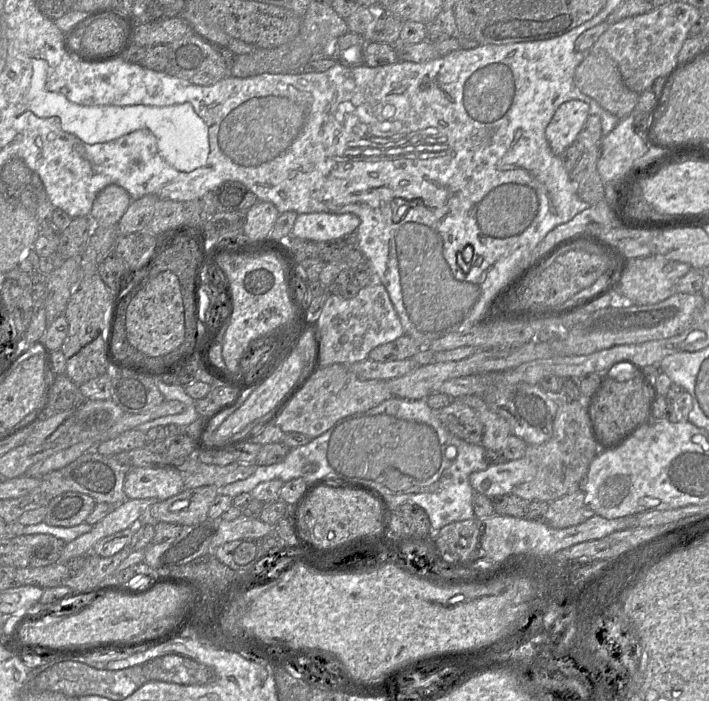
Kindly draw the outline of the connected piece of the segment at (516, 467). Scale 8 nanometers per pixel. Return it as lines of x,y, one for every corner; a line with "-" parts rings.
522,457
475,471
470,474
469,481
475,492
495,499
510,494
515,486
531,480
535,475
536,465

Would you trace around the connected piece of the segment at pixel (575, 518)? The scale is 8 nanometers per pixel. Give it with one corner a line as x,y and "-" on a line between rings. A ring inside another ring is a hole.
576,490
549,502
546,523
553,528
567,528
585,522
595,513
585,504
584,492

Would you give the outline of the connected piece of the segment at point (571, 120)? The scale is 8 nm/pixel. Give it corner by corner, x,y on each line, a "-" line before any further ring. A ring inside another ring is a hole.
581,100
566,101
557,108
545,130
554,154
560,155
575,142
589,115
590,105

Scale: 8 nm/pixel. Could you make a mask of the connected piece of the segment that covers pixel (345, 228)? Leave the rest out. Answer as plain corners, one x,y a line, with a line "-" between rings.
315,212
298,214
291,236
299,239
331,240
356,231
360,219
352,213

